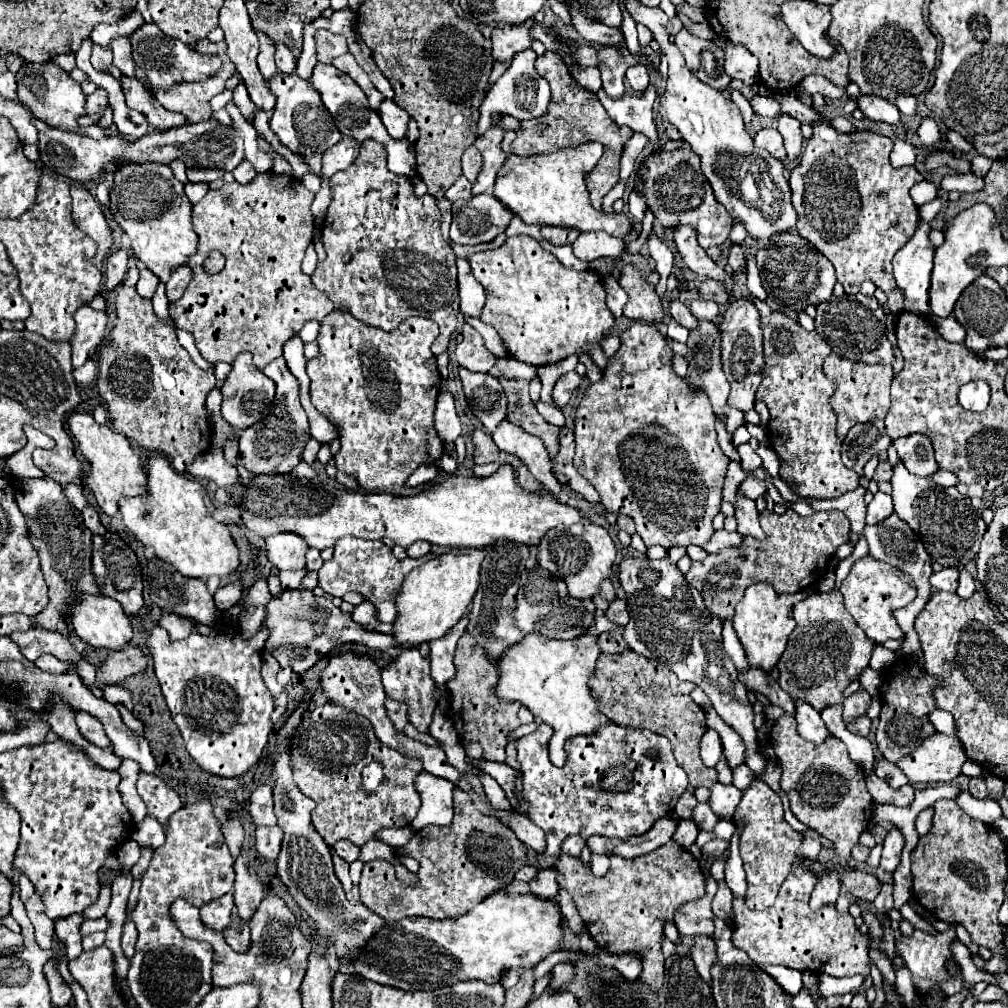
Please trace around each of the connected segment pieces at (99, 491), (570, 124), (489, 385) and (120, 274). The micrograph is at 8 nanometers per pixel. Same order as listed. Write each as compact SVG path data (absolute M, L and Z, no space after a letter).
M74 412L66 416L66 426L76 440L82 456L90 464L84 484L94 492L94 498L104 514L114 516L118 510L118 500L122 496L140 496L142 492L146 492L146 474L142 470L140 458L132 452L130 442L124 434L110 430L110 426L96 424L94 418L84 412Z
M546 52L544 56L538 56L536 60L536 72L548 80L550 90L552 90L552 100L548 106L548 114L538 118L538 120L524 120L520 122L516 130L516 142L512 144L512 152L518 156L532 156L532 154L546 154L546 152L556 152L566 146L580 146L588 140L596 140L604 144L604 154L598 160L596 168L585 176L586 185L589 189L592 206L598 211L602 211L602 198L606 192L610 192L616 182L620 180L618 168L620 168L620 154L626 144L626 140L632 136L632 128L628 126L618 126L608 112L602 108L600 100L596 98L594 92L584 90L566 70L564 62L560 60L558 54Z
M466 368L458 370L458 376L462 380L462 388L468 400L468 406L476 414L476 418L494 432L496 426L506 418L506 396L500 382L490 374L476 374Z
M118 250L118 252L110 254L108 260L106 260L106 270L104 270L104 276L106 276L104 288L106 288L106 292L116 288L124 280L126 272L128 272L128 252Z

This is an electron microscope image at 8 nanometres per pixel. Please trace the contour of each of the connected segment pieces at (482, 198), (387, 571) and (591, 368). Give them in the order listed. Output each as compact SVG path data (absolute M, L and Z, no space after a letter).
M492 194L472 196L470 200L458 200L452 204L450 240L456 244L486 244L502 234L512 212L504 208Z
M342 536L334 544L334 556L332 560L326 560L322 568L318 570L318 586L330 594L330 596L344 596L346 592L358 592L374 604L376 608L376 618L384 624L394 622L394 594L398 592L404 576L426 562L428 558L404 558L398 560L392 550L386 544L380 544L378 540L362 540L362 538L352 538L352 536Z
M581 354L583 356L579 356L579 361L586 366L586 374L585 376L589 379L590 382L594 383L602 378L603 369L599 368L587 354Z

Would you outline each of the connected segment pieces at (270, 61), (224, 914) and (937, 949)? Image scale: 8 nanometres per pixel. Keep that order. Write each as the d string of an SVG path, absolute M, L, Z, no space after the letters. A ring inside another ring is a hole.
M256 30L256 36L260 40L260 54L258 54L258 68L262 72L262 76L266 80L270 80L278 68L274 64L274 46L272 46L272 40L268 40L268 36L262 36L262 32Z
M224 894L220 900L212 900L208 902L204 908L200 908L200 916L202 922L212 928L222 932L224 928L228 928L228 924L232 922L232 908L234 908L234 898L232 894Z
M950 924L950 928L946 932L930 934L924 930L914 930L912 936L900 936L896 940L896 954L902 958L904 968L908 968L912 972L912 984L914 984L914 990L918 992L918 996L926 996L934 986L938 986L946 998L962 992L964 978L960 972L960 964L956 962L952 950L950 950L950 944L954 940L956 940L956 924ZM948 962L954 962L958 966L956 974L948 972Z

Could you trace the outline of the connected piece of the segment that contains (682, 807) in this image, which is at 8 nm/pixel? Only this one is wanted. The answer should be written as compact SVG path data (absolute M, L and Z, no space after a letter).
M684 792L676 804L676 810L674 814L680 818L680 820L692 820L692 810L694 806L698 804L698 800L690 794L690 792Z

